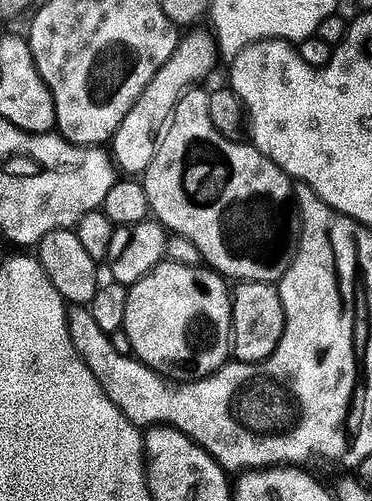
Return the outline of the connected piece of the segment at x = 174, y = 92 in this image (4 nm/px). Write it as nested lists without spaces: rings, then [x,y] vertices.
[[[214,35],[187,36],[179,41],[173,58],[149,82],[145,94],[129,110],[125,122],[117,130],[117,134],[109,142],[111,159],[114,160],[116,169],[131,178],[142,177],[147,167],[153,162],[155,151],[159,148],[161,133],[166,129],[175,107],[190,88],[202,85],[203,79],[215,68],[215,63],[220,63],[219,45],[215,43]]]

